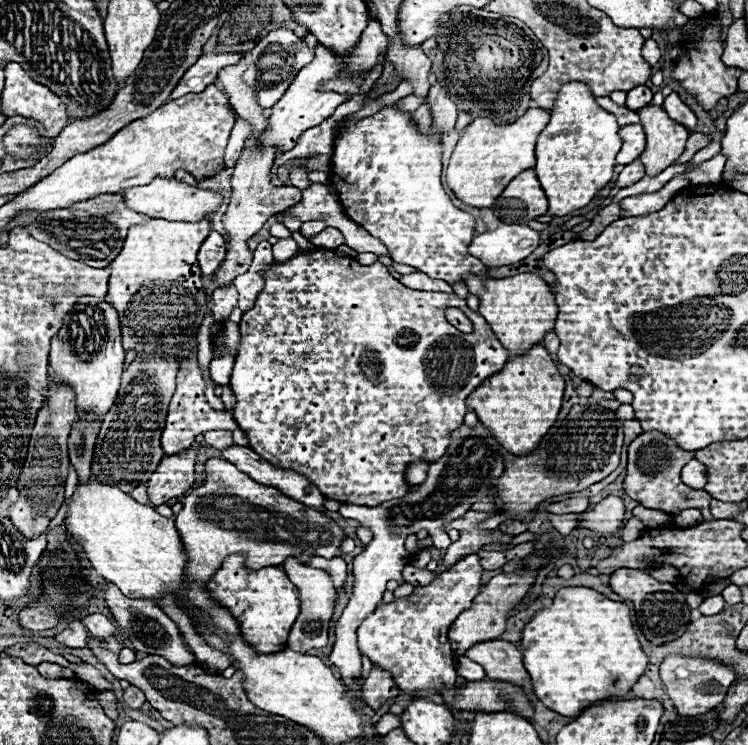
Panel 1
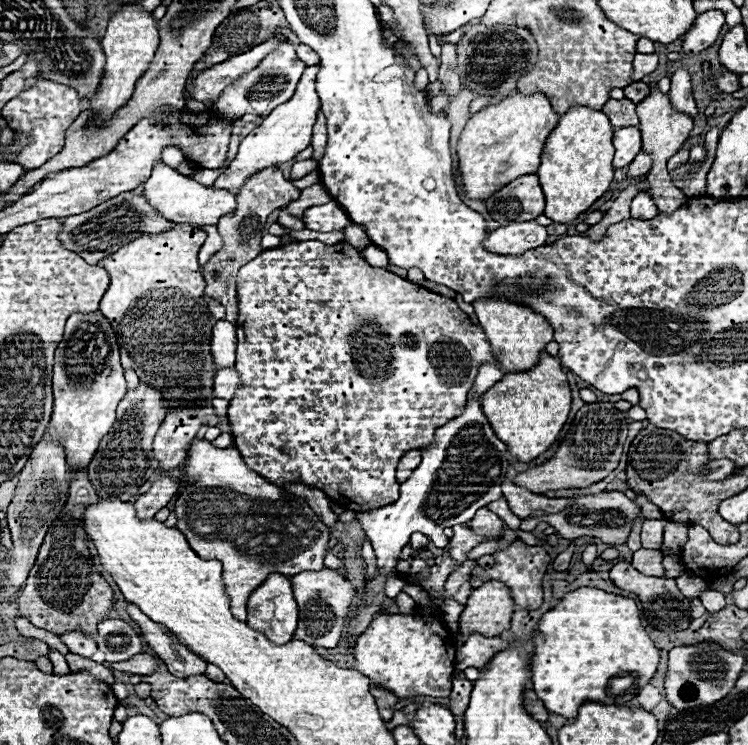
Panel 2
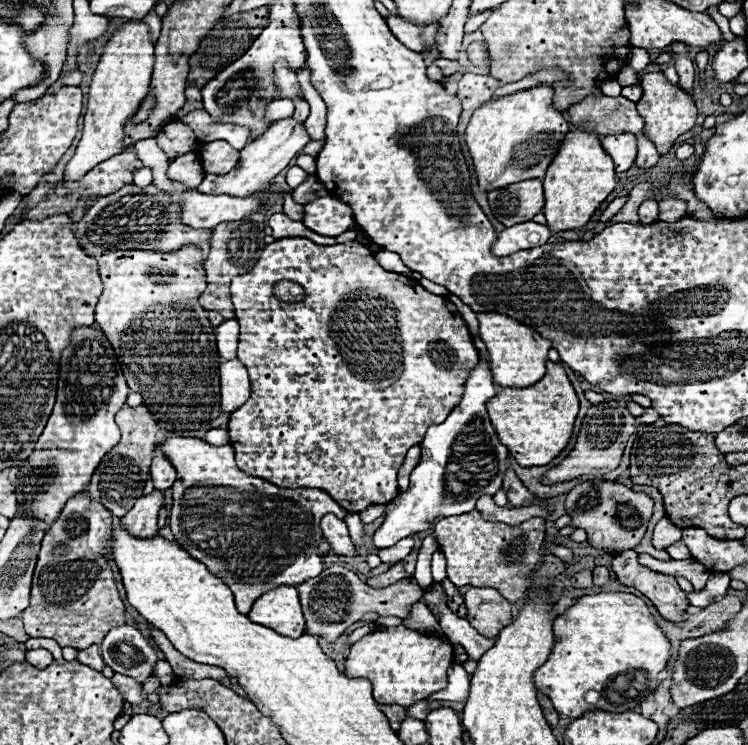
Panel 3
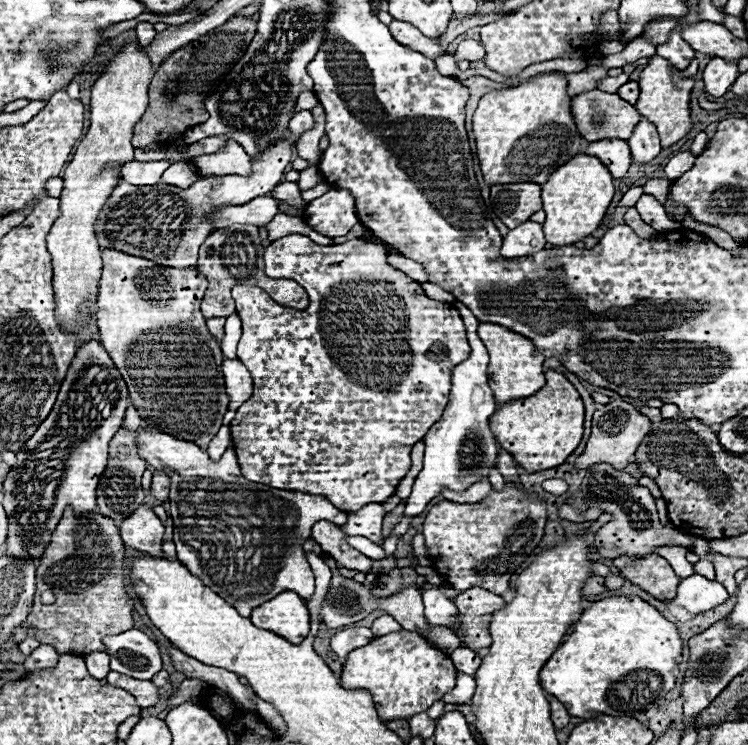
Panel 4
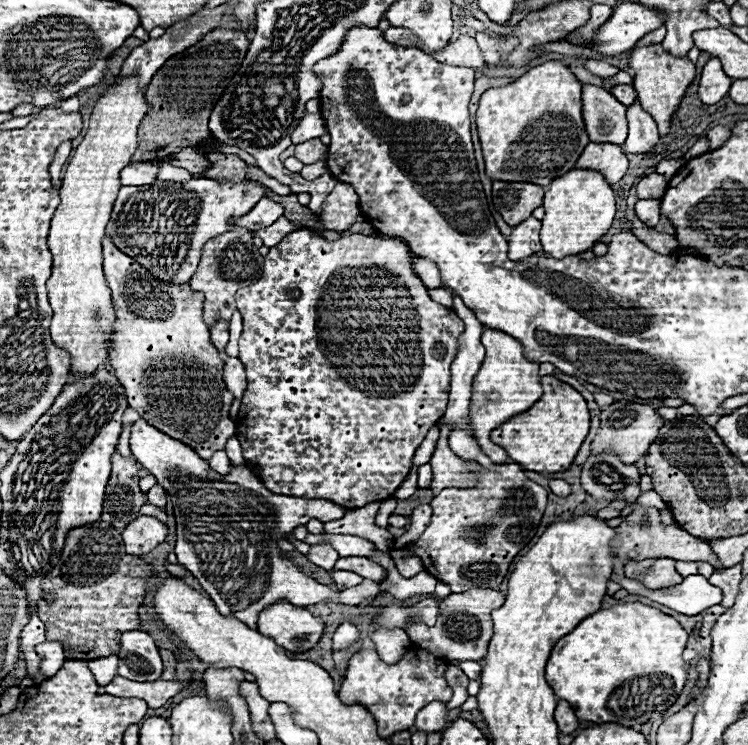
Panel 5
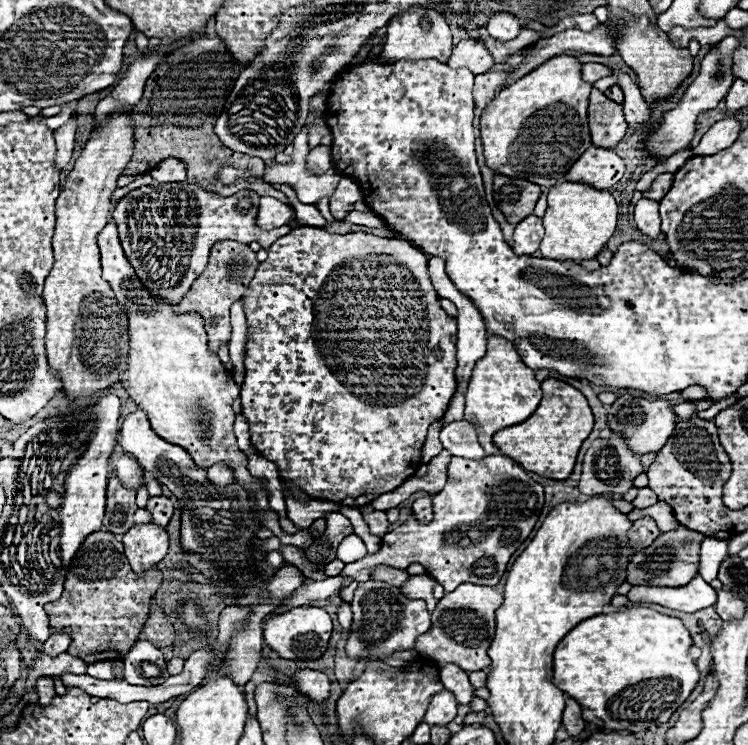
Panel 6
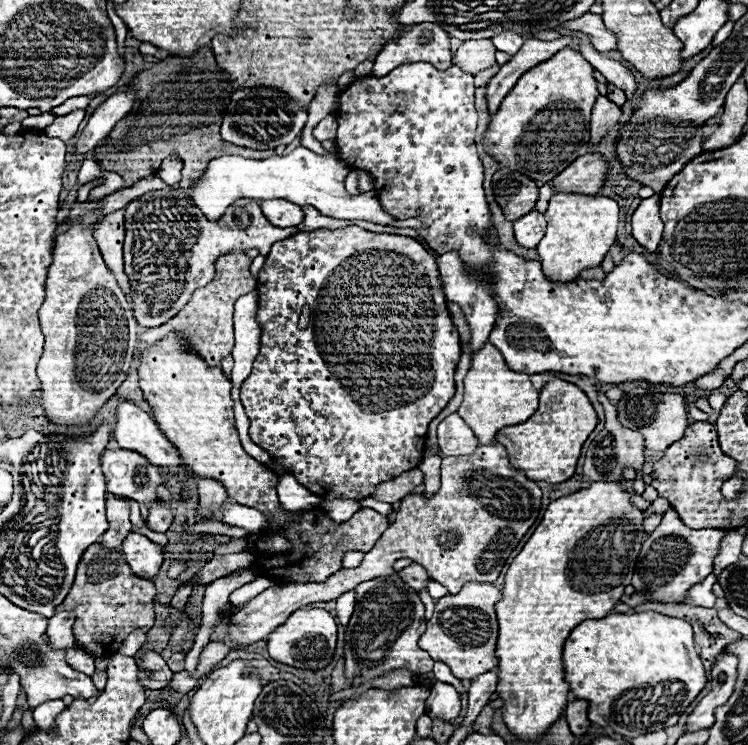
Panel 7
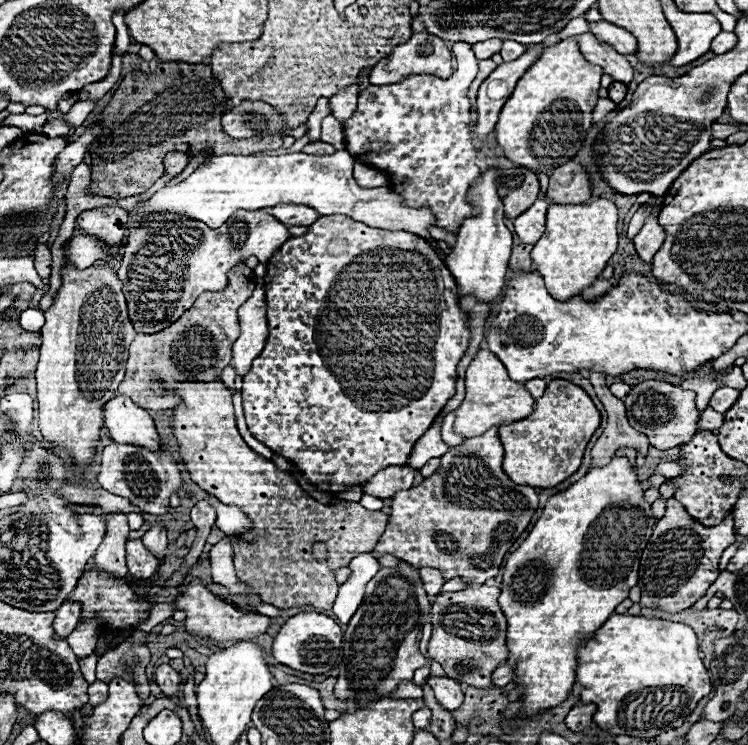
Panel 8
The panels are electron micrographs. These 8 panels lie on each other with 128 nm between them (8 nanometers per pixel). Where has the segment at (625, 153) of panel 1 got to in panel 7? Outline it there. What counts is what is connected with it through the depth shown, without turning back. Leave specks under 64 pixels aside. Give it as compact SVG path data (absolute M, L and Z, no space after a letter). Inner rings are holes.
M588 152L584 156L578 156L578 160L570 164L570 168L558 174L552 180L552 186L556 188L556 192L584 192L588 196L594 196L602 190L608 178L608 170L610 164L602 154Z

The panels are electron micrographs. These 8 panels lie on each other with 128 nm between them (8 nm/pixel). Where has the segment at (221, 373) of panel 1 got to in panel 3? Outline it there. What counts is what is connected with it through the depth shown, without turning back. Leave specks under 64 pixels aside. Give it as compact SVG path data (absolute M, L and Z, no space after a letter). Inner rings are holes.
M224 320L216 328L216 344L218 344L218 354L224 360L234 360L237 357L237 346L239 339L239 324L236 320Z

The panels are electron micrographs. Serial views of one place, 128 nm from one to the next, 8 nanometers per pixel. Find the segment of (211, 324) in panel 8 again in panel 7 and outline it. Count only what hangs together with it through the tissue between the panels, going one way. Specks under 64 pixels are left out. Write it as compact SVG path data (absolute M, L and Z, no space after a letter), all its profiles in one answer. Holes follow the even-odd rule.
M228 252L216 260L216 274L206 288L198 288L190 302L166 324L160 328L152 328L140 336L140 348L146 344L154 344L168 332L176 330L182 334L182 338L192 344L192 348L206 360L210 366L220 366L220 360L224 356L230 356L232 346L234 346L234 328L232 328L232 312L234 312L234 302L236 298L252 292L256 288L256 278L250 274L250 264L252 260L244 252ZM134 360L132 362L132 368L130 368L130 374L128 374L128 378L122 382L122 386L118 388L118 396L120 398L128 398L128 400L134 400L134 402L140 402L140 400L144 400L142 398L142 392L140 392L140 388L138 388L138 374L136 374L136 366L138 366L138 360Z

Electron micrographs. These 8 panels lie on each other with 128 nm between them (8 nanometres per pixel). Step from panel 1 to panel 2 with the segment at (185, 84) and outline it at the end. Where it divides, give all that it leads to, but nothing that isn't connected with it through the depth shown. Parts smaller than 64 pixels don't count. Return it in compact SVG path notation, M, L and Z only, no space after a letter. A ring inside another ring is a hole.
M274 34L270 40L254 46L252 50L248 50L244 54L236 54L220 64L200 70L194 78L190 98L200 100L200 102L216 102L220 92L224 90L224 86L232 84L242 72L254 68L254 64L258 64L258 60L262 60L262 56L266 56L266 52L274 50L282 40L286 40L282 34Z

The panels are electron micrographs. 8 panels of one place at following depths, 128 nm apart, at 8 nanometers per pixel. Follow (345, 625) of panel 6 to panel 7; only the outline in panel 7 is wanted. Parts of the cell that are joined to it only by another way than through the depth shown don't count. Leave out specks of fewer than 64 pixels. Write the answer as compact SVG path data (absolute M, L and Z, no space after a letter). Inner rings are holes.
M346 592L338 598L336 602L336 612L338 612L338 620L340 624L348 624L352 612L354 612L354 592Z

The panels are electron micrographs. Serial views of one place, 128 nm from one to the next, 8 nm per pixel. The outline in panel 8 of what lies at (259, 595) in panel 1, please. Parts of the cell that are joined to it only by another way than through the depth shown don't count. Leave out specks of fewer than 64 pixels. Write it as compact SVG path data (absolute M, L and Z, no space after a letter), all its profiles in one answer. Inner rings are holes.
M300 612L288 618L288 622L280 628L272 644L272 654L280 664L288 668L308 674L324 674L332 670L340 654L340 644L342 644L342 630L334 618L320 612Z

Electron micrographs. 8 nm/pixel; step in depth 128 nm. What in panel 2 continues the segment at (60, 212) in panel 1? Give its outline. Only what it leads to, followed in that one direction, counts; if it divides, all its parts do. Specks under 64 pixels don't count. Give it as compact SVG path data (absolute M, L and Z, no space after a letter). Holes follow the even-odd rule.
M122 192L110 200L94 206L88 212L64 218L58 240L62 242L62 246L66 250L80 254L86 262L98 264L100 260L110 256L114 250L118 250L122 244L126 244L134 236L140 236L142 232L150 232L150 234L166 232L166 228L170 228L170 226L172 226L170 222L166 222L162 216L158 216L158 212L154 212L154 208L148 204L148 200L144 196ZM90 244L94 244L94 250L90 250Z

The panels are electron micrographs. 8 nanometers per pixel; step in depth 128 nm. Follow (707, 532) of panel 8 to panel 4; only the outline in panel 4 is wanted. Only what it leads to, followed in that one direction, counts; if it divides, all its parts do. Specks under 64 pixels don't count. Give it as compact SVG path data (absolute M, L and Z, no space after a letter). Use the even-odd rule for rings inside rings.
M620 556L614 560L614 566L626 580L640 586L650 596L662 602L676 598L680 578L674 574L670 564L662 556Z

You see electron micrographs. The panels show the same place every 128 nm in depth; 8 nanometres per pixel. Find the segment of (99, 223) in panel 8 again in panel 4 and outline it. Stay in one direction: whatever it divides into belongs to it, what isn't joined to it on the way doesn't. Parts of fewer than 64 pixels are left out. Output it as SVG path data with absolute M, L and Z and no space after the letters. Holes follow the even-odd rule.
M102 250L102 278L98 292L98 330L100 342L108 350L116 368L128 384L130 398L146 424L158 432L196 442L200 448L208 448L208 442L200 438L214 438L222 426L222 416L228 410L228 396L222 378L222 350L218 340L208 332L206 318L200 312L200 302L206 292L208 280L196 268L172 268L160 266L152 260L130 256L118 250Z

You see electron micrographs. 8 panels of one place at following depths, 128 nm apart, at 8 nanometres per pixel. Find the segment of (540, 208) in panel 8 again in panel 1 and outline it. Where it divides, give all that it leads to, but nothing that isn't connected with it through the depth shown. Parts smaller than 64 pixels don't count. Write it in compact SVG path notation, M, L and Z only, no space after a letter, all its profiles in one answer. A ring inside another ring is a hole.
M500 224L492 232L474 236L468 252L490 268L516 264L528 258L540 244L540 234L526 224Z

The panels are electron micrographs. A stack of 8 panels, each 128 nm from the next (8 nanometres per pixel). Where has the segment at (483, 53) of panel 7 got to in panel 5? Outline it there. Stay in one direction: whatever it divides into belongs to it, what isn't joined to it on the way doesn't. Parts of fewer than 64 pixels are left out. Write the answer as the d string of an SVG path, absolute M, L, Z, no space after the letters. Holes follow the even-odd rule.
M462 34L456 42L450 42L444 50L432 52L434 60L442 64L454 64L454 66L468 66L468 68L480 68L484 66L484 58L476 46L476 40Z

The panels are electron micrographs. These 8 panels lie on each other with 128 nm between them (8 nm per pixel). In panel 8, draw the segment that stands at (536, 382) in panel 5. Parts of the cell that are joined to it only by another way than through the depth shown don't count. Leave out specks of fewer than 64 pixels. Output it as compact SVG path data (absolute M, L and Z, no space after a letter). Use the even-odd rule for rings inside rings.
M482 348L466 370L466 398L456 410L454 430L466 438L482 436L492 426L502 426L506 422L516 422L530 416L534 404L536 402L526 386L510 380L504 364L488 348Z

